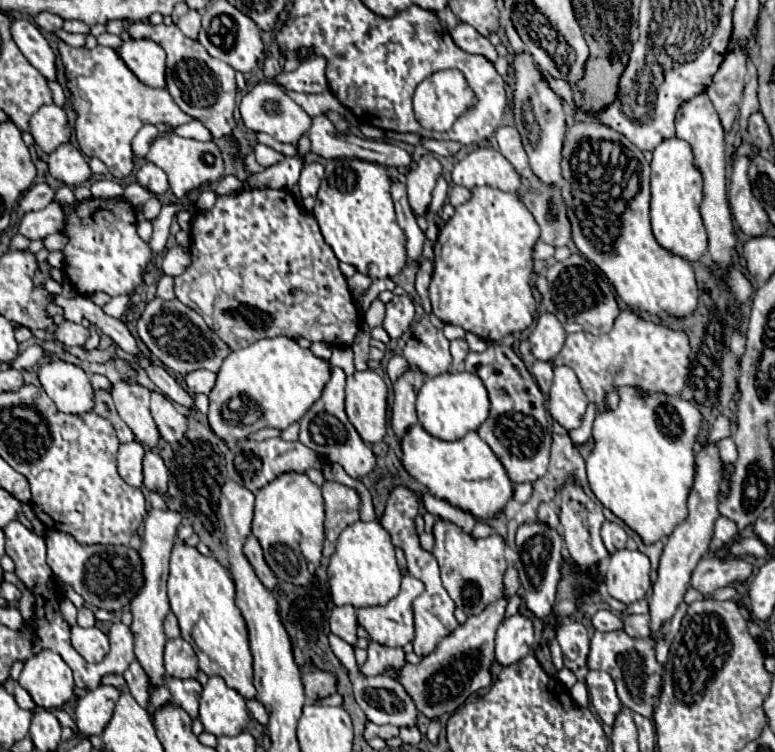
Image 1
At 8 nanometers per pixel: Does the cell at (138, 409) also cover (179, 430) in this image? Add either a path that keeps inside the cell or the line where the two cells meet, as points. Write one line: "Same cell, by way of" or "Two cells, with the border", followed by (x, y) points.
Two cells, with the border (151, 393), (149, 399), (149, 409), (152, 413), (152, 416), (154, 417), (154, 420), (156, 421), (158, 430), (161, 434), (161, 439)

